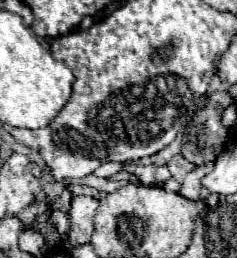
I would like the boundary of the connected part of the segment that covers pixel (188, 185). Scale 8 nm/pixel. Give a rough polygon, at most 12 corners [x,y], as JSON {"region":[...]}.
{"region":[[214,162],[194,168],[182,182],[180,194],[200,200],[200,180],[213,170]]}

